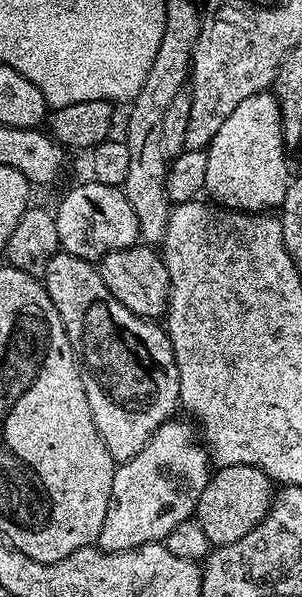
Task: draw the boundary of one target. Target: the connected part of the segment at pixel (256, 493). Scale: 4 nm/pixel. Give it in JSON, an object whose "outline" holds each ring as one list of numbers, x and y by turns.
{"outline":[[222,465,209,476,206,491,202,491,202,499,198,499,194,520,202,523,202,532,206,534,206,539,210,539,213,547,238,543,242,535,250,535,250,531,262,523,272,505,273,496,272,478,258,467]]}

